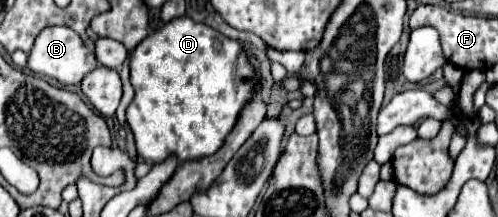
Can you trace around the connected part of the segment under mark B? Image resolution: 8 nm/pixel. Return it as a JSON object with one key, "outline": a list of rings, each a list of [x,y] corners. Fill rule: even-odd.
{"outline":[[[47,27],[45,31],[41,31],[37,35],[33,51],[27,59],[27,67],[37,75],[53,77],[61,85],[79,85],[81,79],[97,67],[97,59],[93,55],[93,51],[87,49],[87,45],[79,37],[79,33],[75,33],[73,29],[69,29],[69,27]]]}

